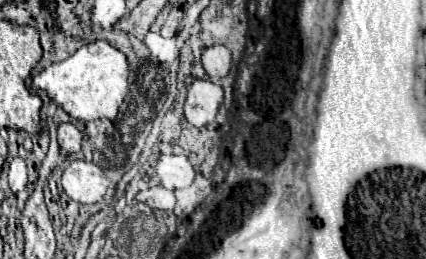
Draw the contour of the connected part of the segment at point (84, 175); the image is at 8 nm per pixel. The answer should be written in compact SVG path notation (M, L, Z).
M72 161L62 173L62 187L66 195L78 203L98 203L108 191L110 179L104 171L86 161Z

